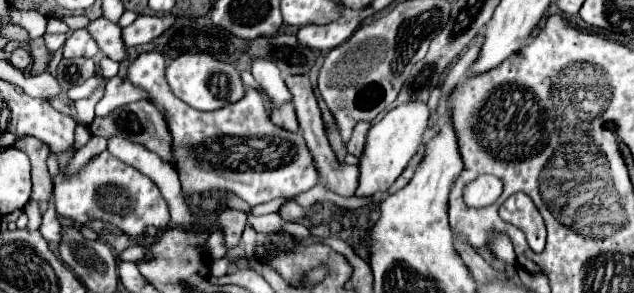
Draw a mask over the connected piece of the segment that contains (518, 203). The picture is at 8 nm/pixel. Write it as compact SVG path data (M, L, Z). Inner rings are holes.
M526 193L510 195L500 207L500 215L502 219L504 215L508 215L508 221L524 231L530 247L544 249L546 227L544 227L540 211L534 207L534 201Z

